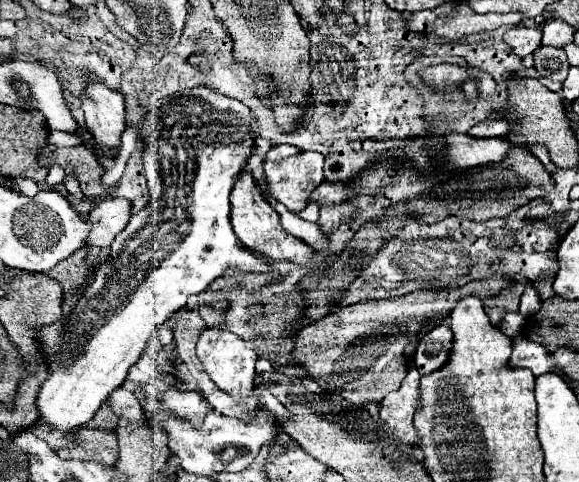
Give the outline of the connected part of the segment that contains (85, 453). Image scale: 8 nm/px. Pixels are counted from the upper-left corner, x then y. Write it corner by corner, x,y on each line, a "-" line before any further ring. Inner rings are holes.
81,429
77,433
77,445
71,449
59,449
57,455
63,459
81,459
81,461
97,461
105,465
115,465
119,459
117,435
115,431
101,429

